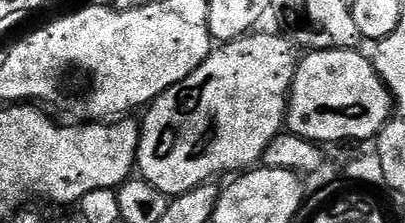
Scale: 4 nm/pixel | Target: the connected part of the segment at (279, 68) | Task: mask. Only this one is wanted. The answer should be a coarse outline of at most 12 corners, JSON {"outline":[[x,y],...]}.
{"outline":[[288,37],[216,47],[162,92],[137,168],[169,198],[284,131]]}

